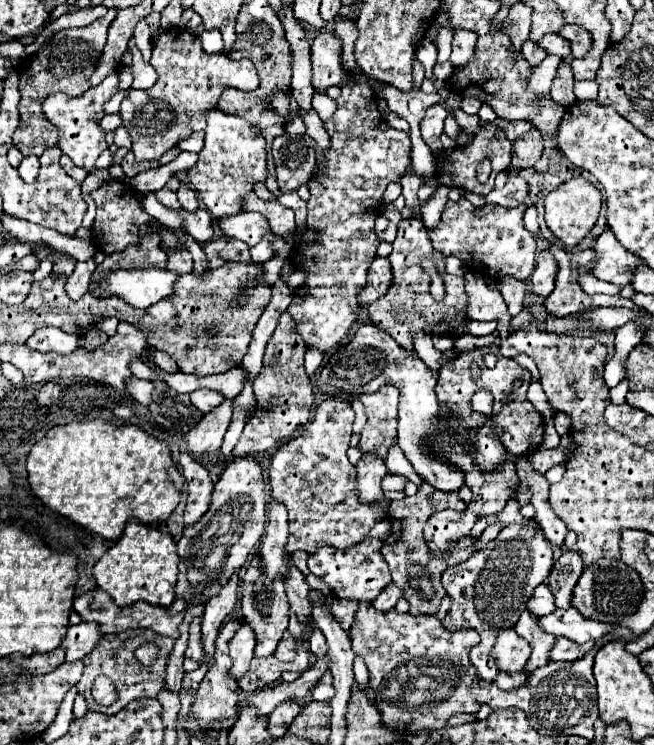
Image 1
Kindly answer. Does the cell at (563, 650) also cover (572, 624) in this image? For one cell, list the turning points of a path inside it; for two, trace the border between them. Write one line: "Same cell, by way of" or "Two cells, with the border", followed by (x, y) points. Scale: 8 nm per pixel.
Two cells, with the border (556, 637), (565, 636), (568, 637), (570, 640), (579, 642), (580, 644), (585, 644), (589, 641), (595, 641)

